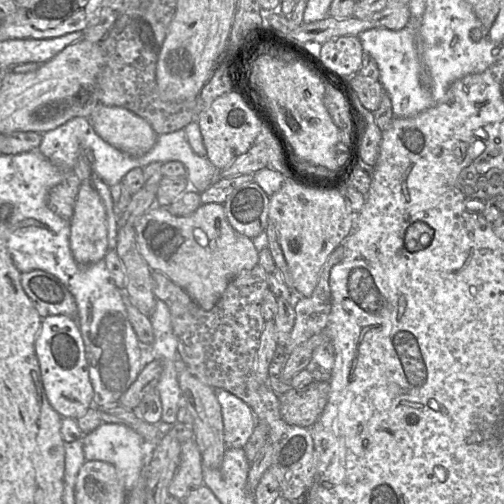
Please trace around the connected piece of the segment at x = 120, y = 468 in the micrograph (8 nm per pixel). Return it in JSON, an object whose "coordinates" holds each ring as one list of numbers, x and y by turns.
{"coordinates":[[103,422,97,429,84,434,80,439,83,440,85,460,112,464,128,494,141,476,143,438,124,424]]}

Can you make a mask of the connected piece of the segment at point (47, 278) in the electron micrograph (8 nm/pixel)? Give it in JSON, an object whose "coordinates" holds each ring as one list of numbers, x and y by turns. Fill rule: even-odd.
{"coordinates":[[42,270,23,273,21,284,42,318,65,315,77,319,74,296,54,275]]}

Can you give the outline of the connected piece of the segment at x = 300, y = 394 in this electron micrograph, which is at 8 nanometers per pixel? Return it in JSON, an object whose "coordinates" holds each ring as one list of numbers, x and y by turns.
{"coordinates":[[313,381,302,388,288,388,279,395,280,414,290,425,312,428,329,398,329,382]]}

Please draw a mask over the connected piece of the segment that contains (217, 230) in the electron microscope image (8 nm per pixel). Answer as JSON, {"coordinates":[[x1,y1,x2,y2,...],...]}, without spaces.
{"coordinates":[[202,204,190,216,175,216,165,207,155,205,134,227,138,250,152,271,161,272,181,287,203,310,211,310,222,297,229,282,259,262,259,252,252,239,236,232,229,224,223,204]]}

